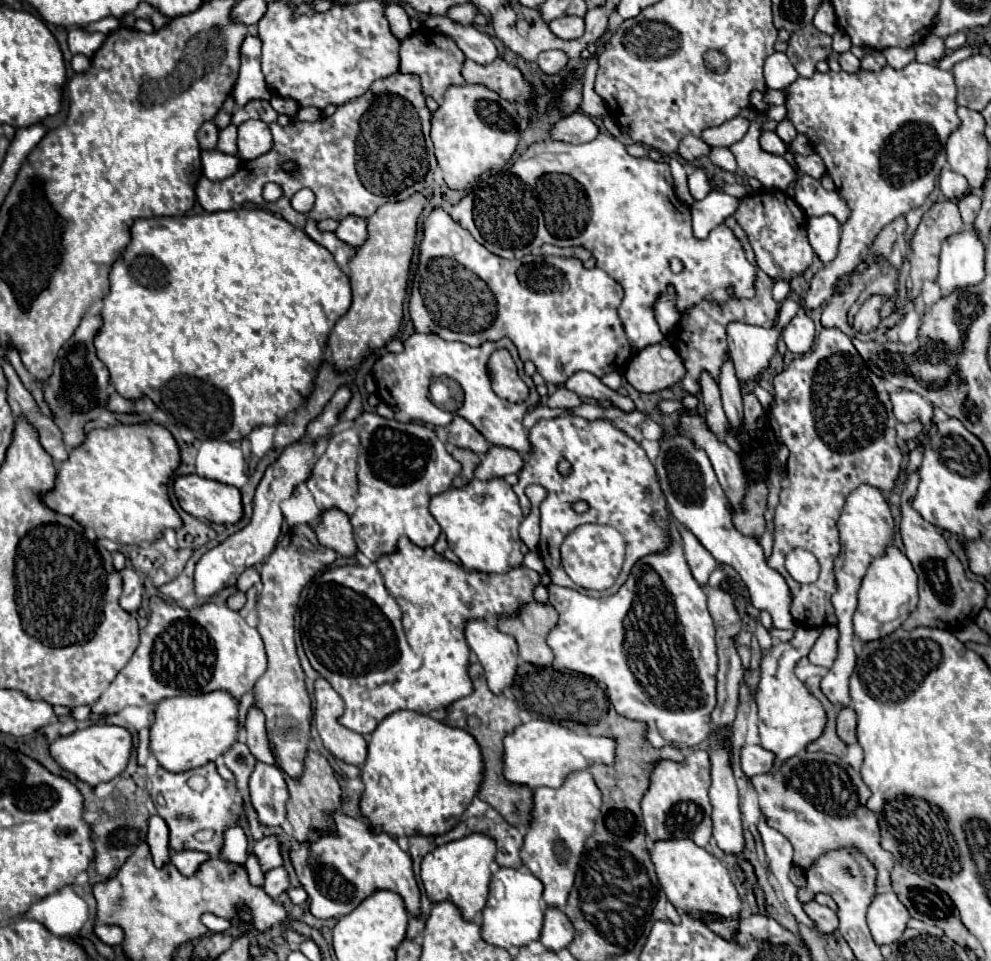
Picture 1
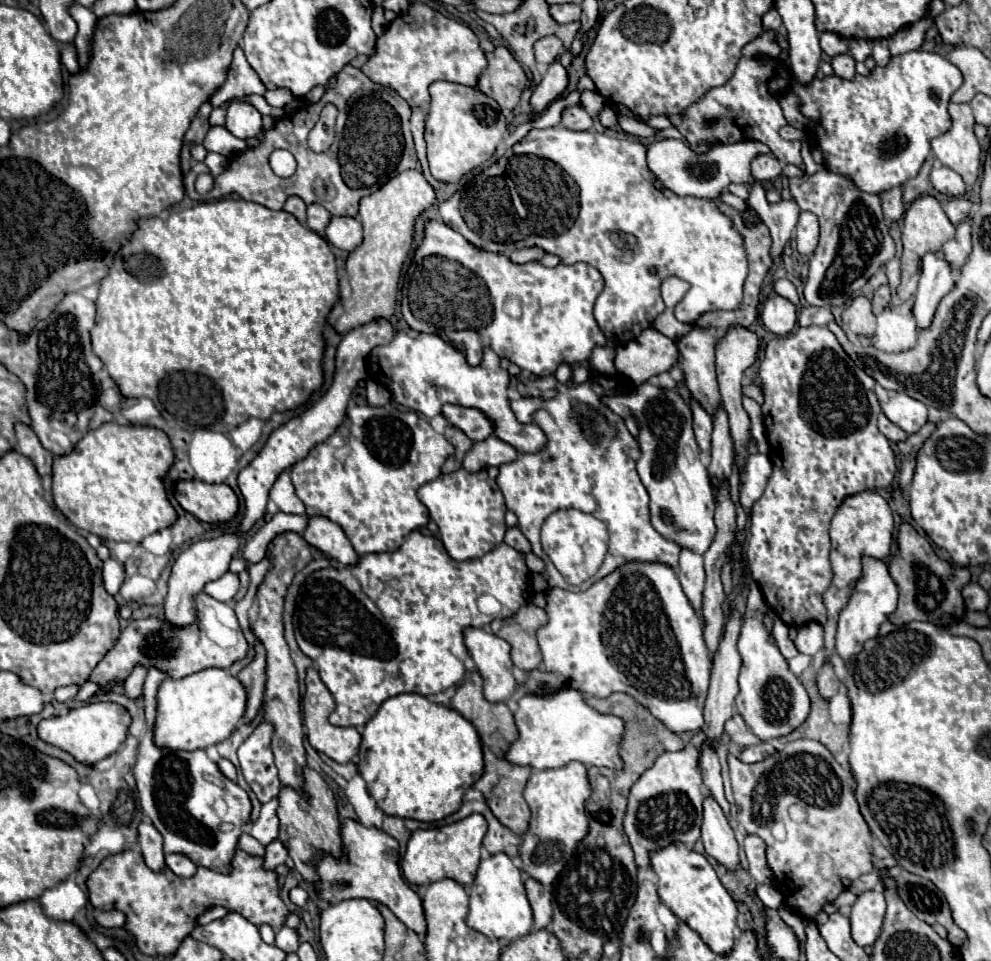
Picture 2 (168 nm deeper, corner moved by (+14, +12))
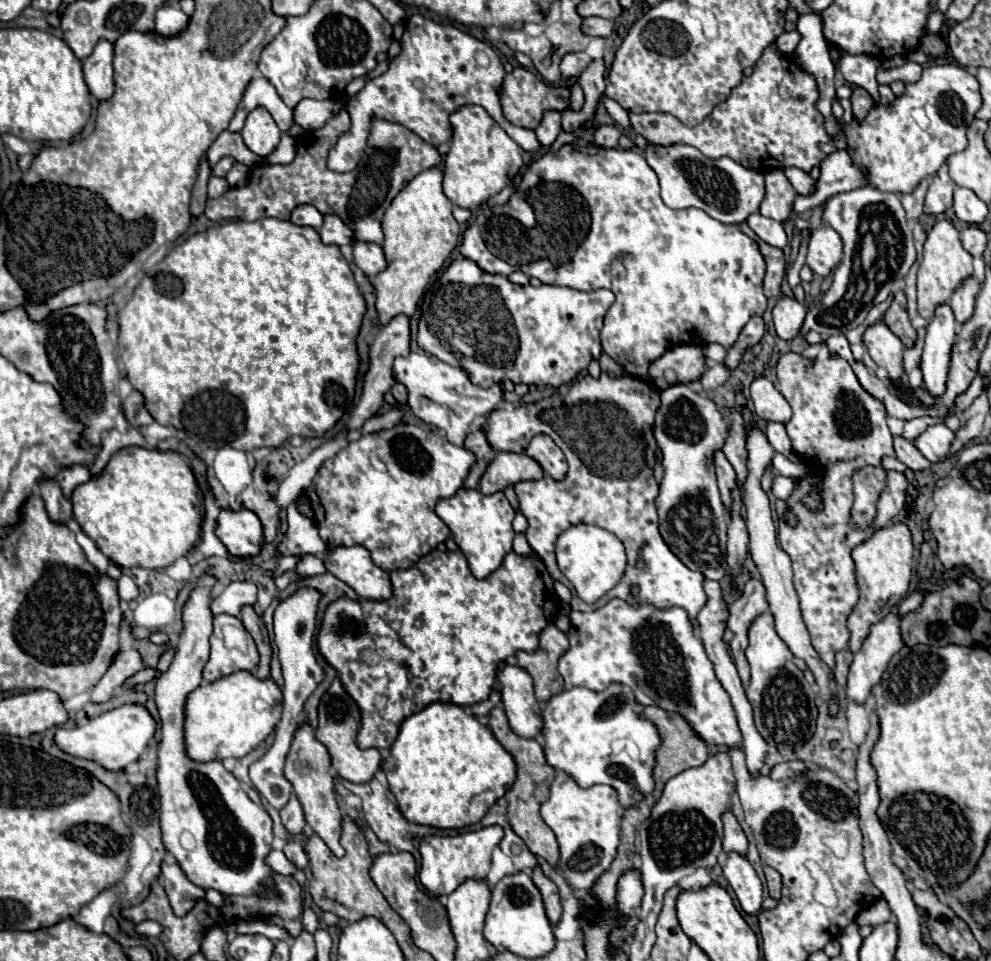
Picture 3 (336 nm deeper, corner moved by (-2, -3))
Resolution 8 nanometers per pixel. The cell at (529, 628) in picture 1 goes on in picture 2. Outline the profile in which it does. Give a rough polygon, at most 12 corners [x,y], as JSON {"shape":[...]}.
{"shape":[[526,603],[510,619],[492,621],[492,633],[510,643],[514,665],[530,673],[542,655],[536,631],[544,609]]}

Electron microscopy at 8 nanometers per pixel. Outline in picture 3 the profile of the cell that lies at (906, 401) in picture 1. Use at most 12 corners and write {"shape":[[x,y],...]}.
{"shape":[[928,426],[914,444],[932,464],[948,456],[954,432]]}

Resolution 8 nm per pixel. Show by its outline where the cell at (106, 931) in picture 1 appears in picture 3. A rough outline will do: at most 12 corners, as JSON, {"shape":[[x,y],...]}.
{"shape":[[152,920],[136,924],[140,936],[152,938],[162,932],[162,926]]}

